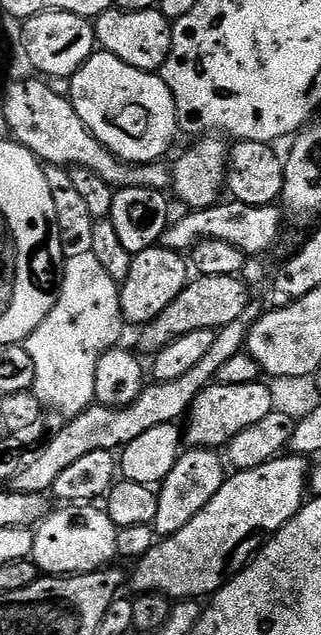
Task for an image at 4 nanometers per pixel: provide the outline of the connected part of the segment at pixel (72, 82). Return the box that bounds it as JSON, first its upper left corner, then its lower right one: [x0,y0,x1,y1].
[68,49,179,163]

